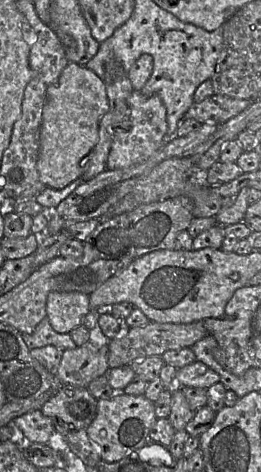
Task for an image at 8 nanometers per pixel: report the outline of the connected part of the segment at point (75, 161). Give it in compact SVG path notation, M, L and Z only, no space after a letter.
M69 62L58 80L46 89L36 164L41 183L50 188L63 189L81 177L82 158L97 144L99 123L108 110L103 80L85 66Z

